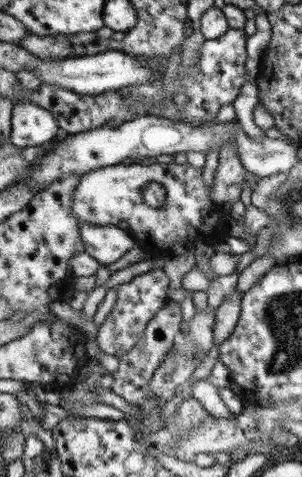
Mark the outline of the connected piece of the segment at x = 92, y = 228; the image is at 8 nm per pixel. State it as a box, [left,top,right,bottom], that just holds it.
[78,224,136,266]

